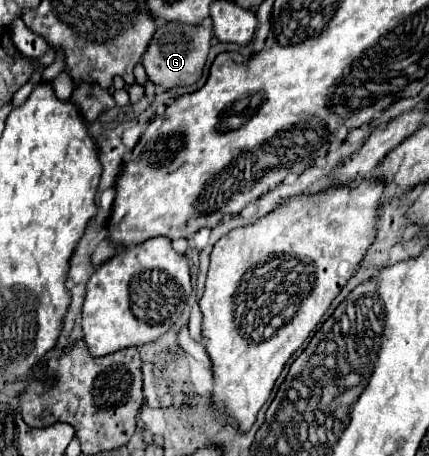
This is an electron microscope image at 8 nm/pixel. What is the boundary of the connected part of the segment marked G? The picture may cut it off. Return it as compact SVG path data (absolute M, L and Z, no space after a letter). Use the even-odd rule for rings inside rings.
M161 23L159 29L153 35L153 41L143 55L143 67L149 75L149 79L163 87L165 91L173 87L193 85L201 79L205 59L209 55L209 39L211 39L211 25L181 25L181 23Z

